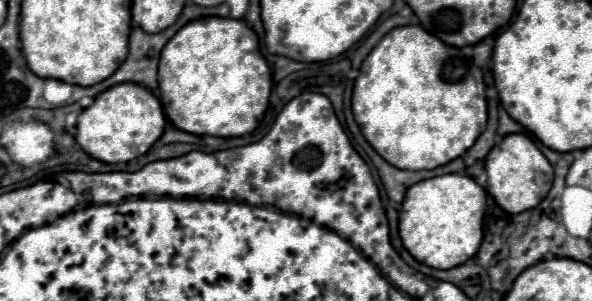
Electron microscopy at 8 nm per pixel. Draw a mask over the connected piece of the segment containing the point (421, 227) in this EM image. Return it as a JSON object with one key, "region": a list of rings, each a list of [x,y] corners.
{"region":[[[448,173],[412,185],[400,213],[400,237],[410,255],[434,269],[452,269],[472,259],[482,243],[486,191],[468,175]]]}

